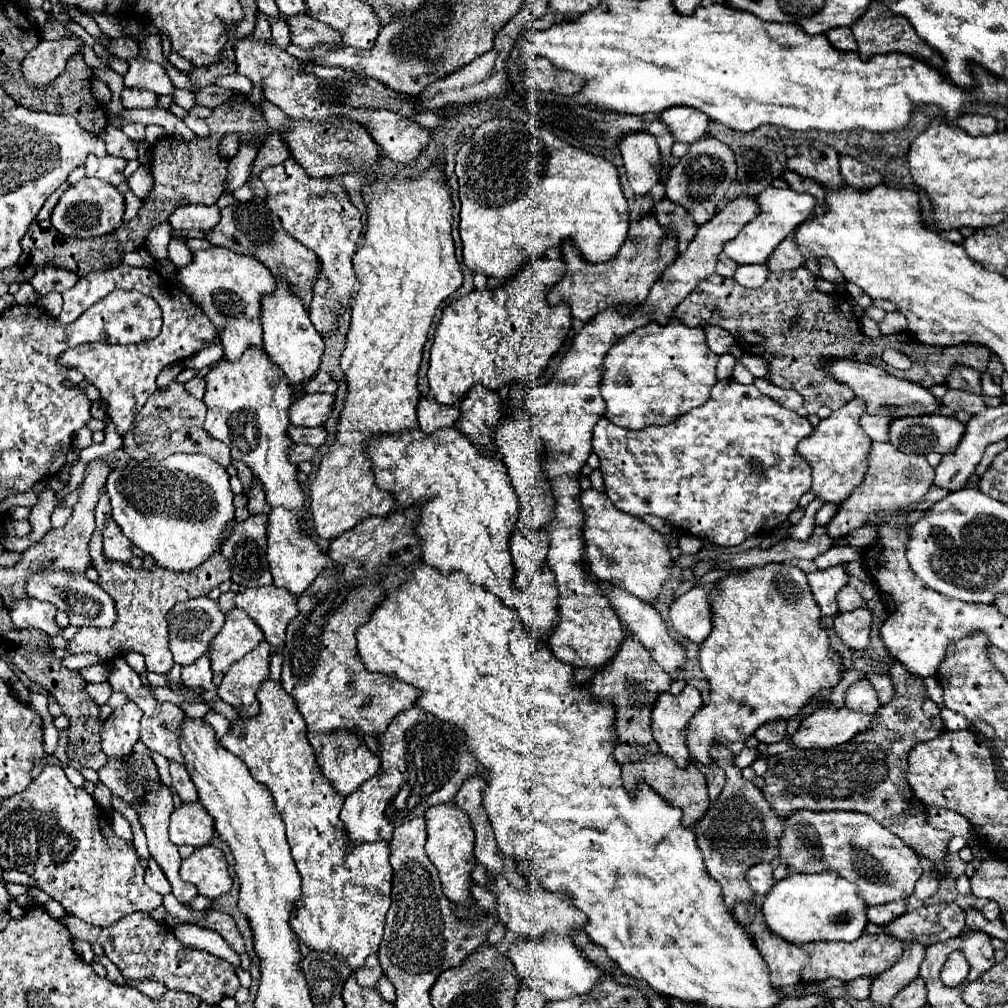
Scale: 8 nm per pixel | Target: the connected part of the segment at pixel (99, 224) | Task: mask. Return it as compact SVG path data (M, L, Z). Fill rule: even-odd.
M85 177L77 185L71 185L59 199L59 203L53 209L51 223L53 227L73 239L93 239L93 237L103 237L113 233L117 227L123 223L123 193L119 193L117 187L101 181L101 179L91 179Z

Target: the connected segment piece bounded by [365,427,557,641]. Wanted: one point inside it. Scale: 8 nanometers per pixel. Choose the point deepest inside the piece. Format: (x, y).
(468, 508)

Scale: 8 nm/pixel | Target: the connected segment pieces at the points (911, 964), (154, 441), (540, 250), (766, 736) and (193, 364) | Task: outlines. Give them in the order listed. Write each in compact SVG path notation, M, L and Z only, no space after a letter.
M913 943L907 951L903 951L901 959L889 971L873 979L869 1001L873 1005L889 1007L897 991L901 991L905 985L909 985L917 977L923 957L925 957L925 947L921 947L919 943Z
M171 381L167 387L157 389L147 399L143 409L137 413L131 431L127 431L123 437L123 449L135 461L145 461L145 459L159 461L169 457L171 453L201 453L217 461L219 465L229 467L231 465L229 447L211 437L203 427L205 411L207 411L205 403L189 395L183 383Z
M491 119L481 123L471 139L455 157L455 175L459 179L463 263L471 271L483 271L489 277L509 277L523 263L545 255L549 247L563 239L573 239L589 263L609 261L625 241L629 229L627 199L621 191L617 167L593 153L577 149L563 139L557 139L545 129L521 131L521 123L509 119Z
M769 721L755 731L755 737L763 743L779 743L785 739L785 731L787 731L785 721Z
M217 339L217 343L213 343L213 347L209 347L209 349L205 349L205 351L199 351L197 355L189 357L189 359L185 361L185 367L187 367L187 369L197 369L197 371L201 371L201 369L209 367L209 363L213 363L213 361L217 361L217 359L221 359L221 357L223 357L223 347L221 347L221 341Z

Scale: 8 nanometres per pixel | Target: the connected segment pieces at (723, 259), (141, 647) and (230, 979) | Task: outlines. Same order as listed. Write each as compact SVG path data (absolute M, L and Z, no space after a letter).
M721 253L721 255L719 255L719 261L717 261L715 273L723 275L723 277L733 277L735 269L737 269L737 263L733 263L733 259L729 259L725 253Z
M103 491L99 503L97 503L97 529L89 541L89 553L93 559L93 565L99 571L99 585L113 597L117 619L113 627L99 629L99 627L81 627L77 635L69 641L67 653L71 655L83 655L91 653L99 657L99 663L111 661L115 657L121 657L124 653L137 651L145 658L145 666L148 672L167 673L173 667L173 655L169 651L169 639L167 639L167 623L165 615L167 611L179 603L193 597L207 595L213 587L217 587L221 581L227 581L231 577L229 565L225 557L221 555L221 549L217 549L205 563L195 567L187 573L169 571L165 567L155 565L153 569L145 567L131 567L129 563L121 561L109 561L103 557L101 547L101 527L105 525L105 519L109 519L109 499Z
M135 911L109 927L91 927L73 913L65 913L65 919L61 919L61 923L65 923L73 939L99 943L105 949L105 955L119 967L119 971L127 979L159 981L165 983L167 989L177 989L197 995L201 1001L209 1005L217 1005L223 997L233 997L239 989L239 977L235 975L235 967L231 963L207 951L183 947L175 939L173 929L167 927L165 923L153 921L149 913Z

